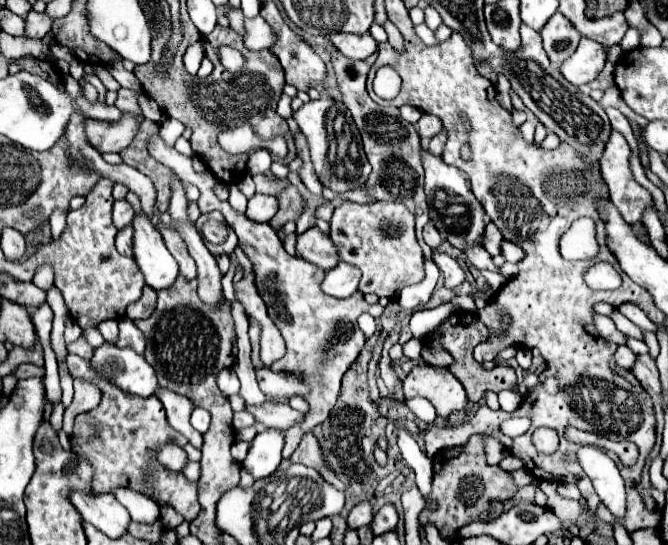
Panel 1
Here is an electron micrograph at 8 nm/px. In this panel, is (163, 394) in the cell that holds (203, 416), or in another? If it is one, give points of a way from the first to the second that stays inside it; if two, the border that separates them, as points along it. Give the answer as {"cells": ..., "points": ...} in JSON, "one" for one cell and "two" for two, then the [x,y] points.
{"cells":"two","points":[[196,407],[193,410],[193,413],[191,414],[190,421],[193,425],[193,428],[195,428],[195,430],[198,430],[202,435]]}

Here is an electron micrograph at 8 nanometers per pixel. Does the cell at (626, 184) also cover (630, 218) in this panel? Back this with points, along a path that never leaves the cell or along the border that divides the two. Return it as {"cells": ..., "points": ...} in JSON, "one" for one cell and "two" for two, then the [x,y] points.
{"cells":"one","points":[[616,199]]}

